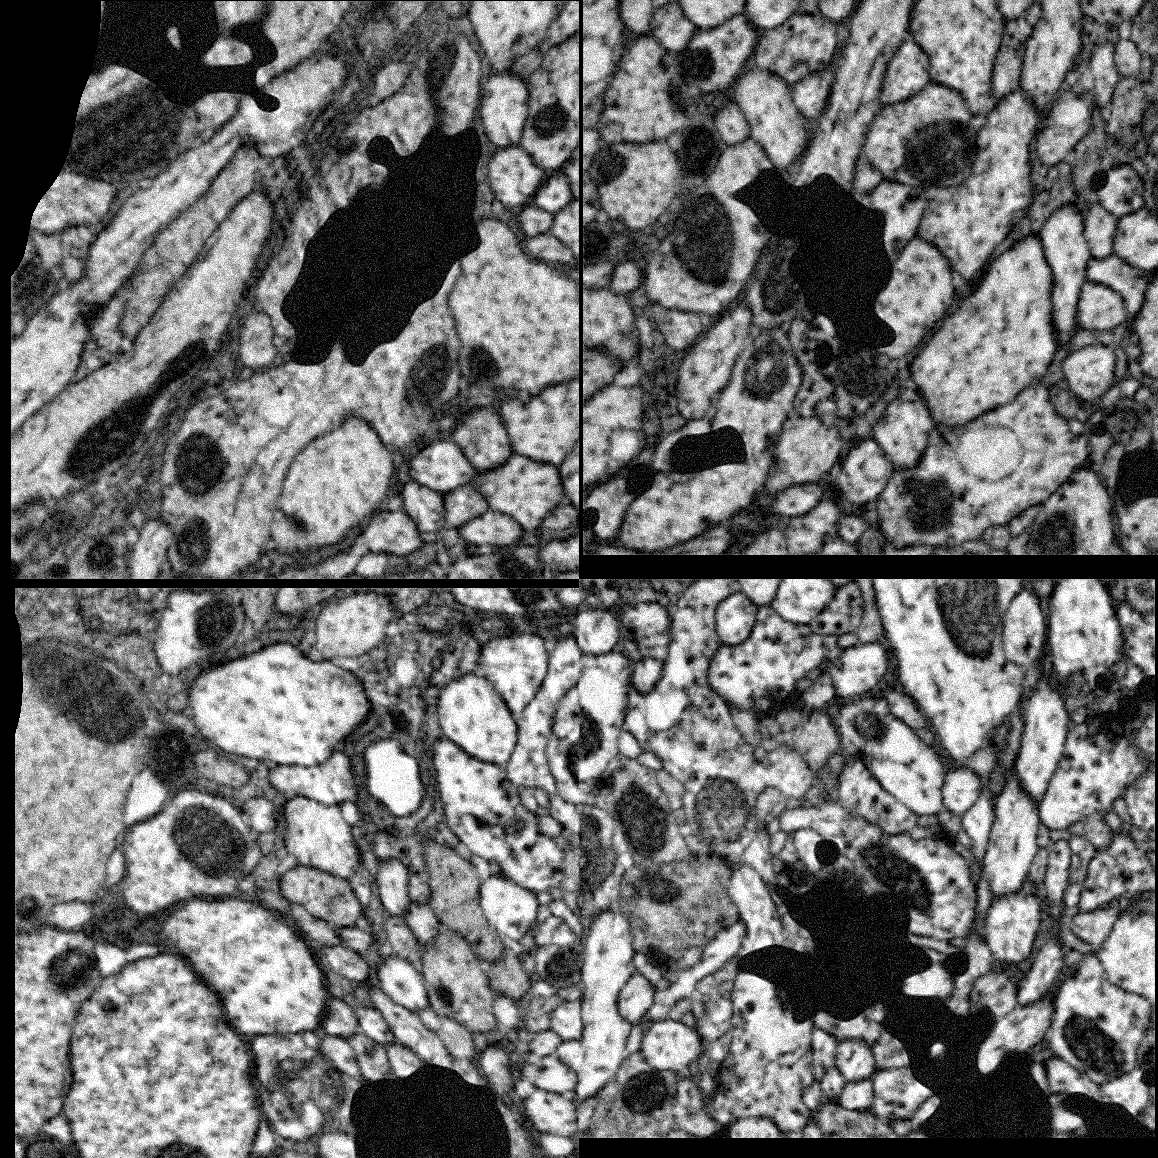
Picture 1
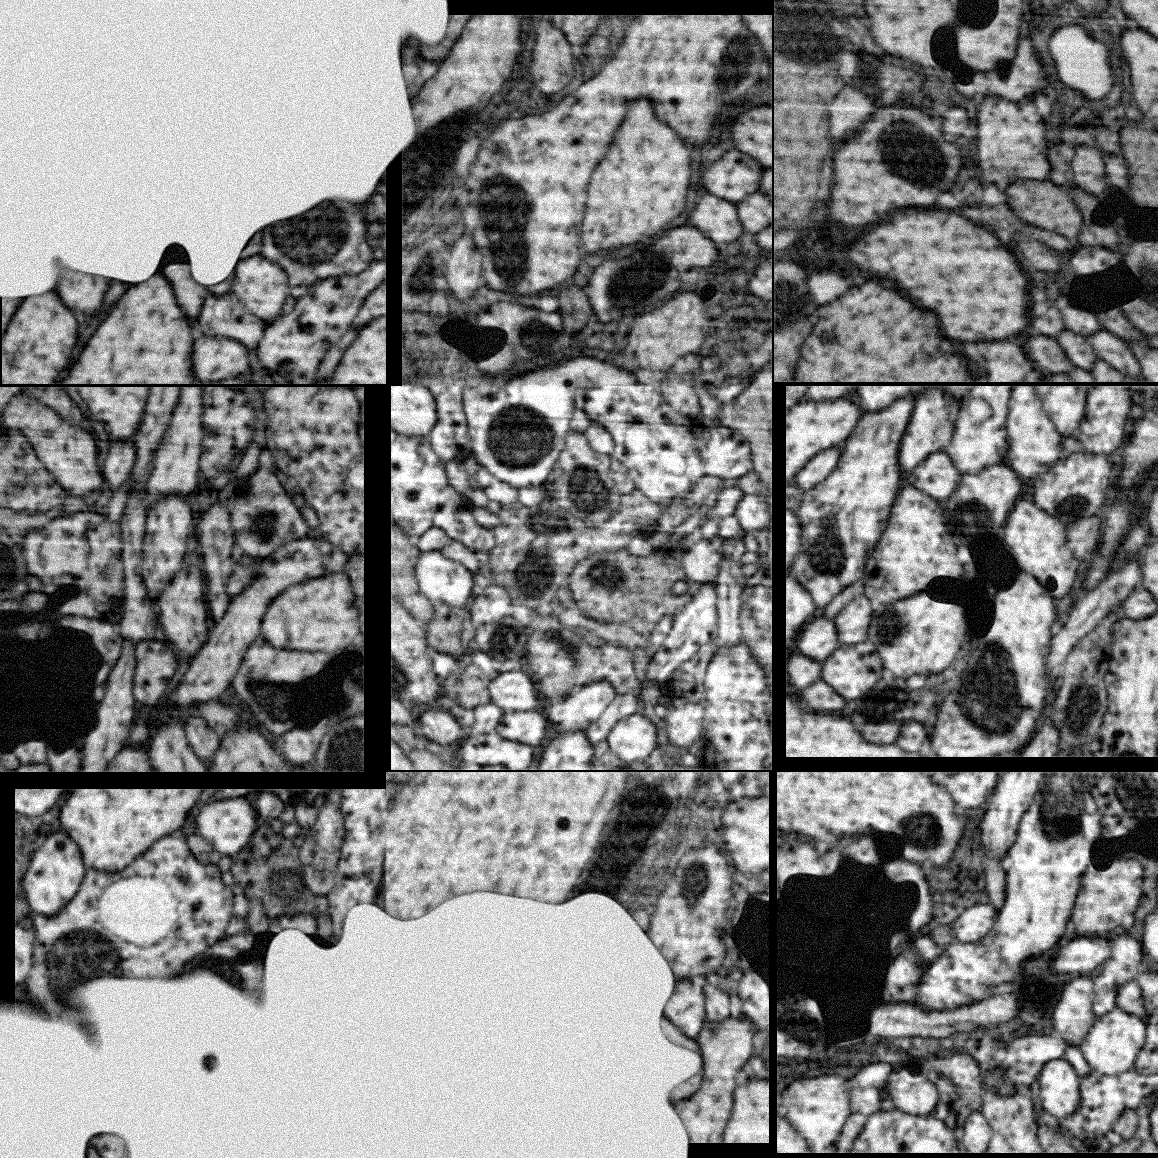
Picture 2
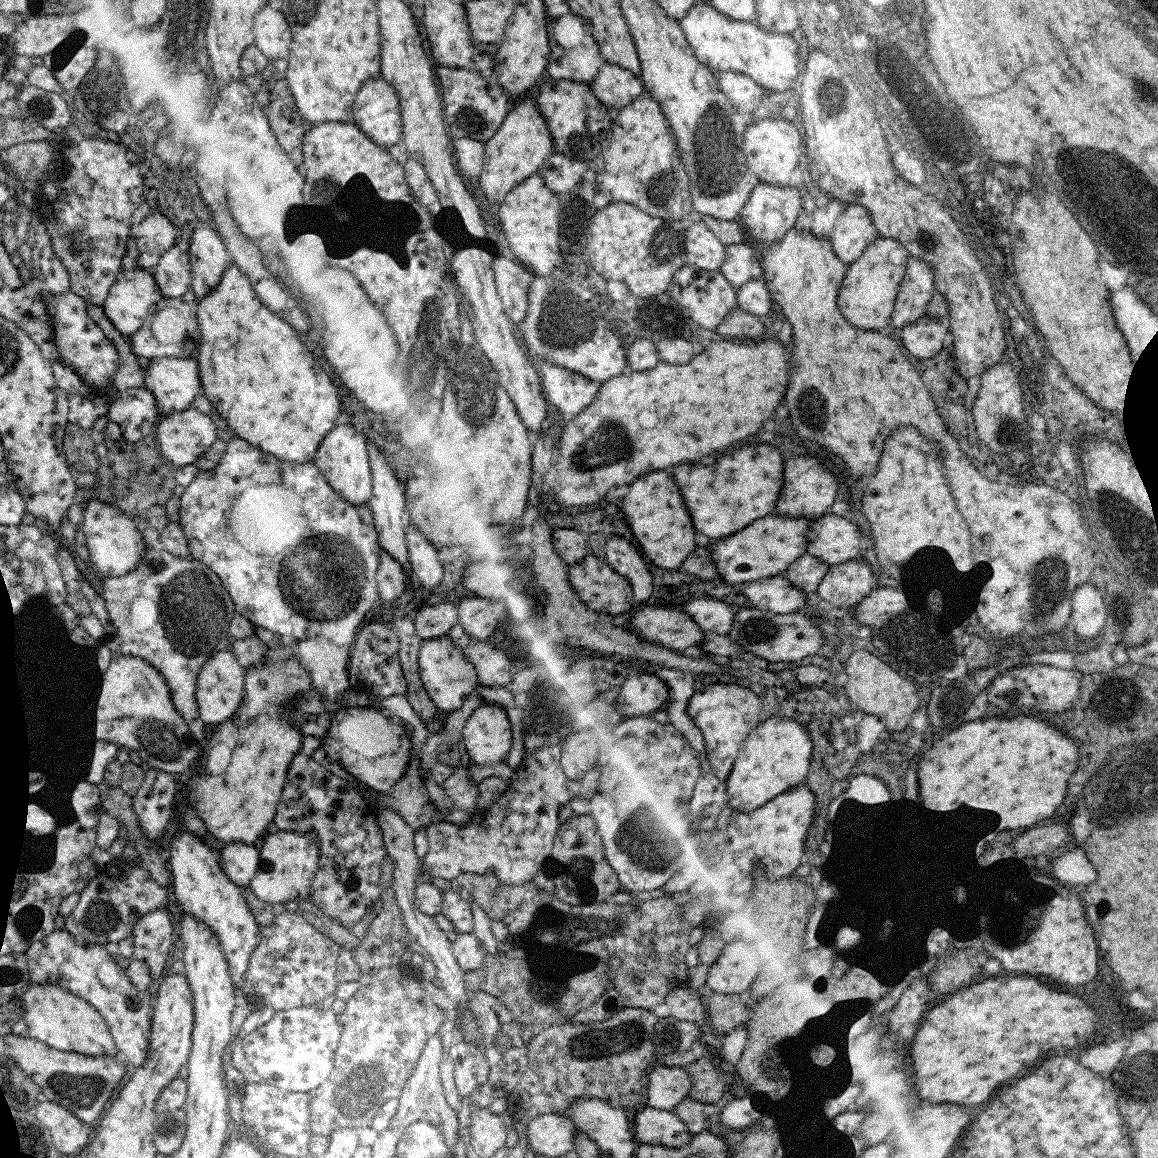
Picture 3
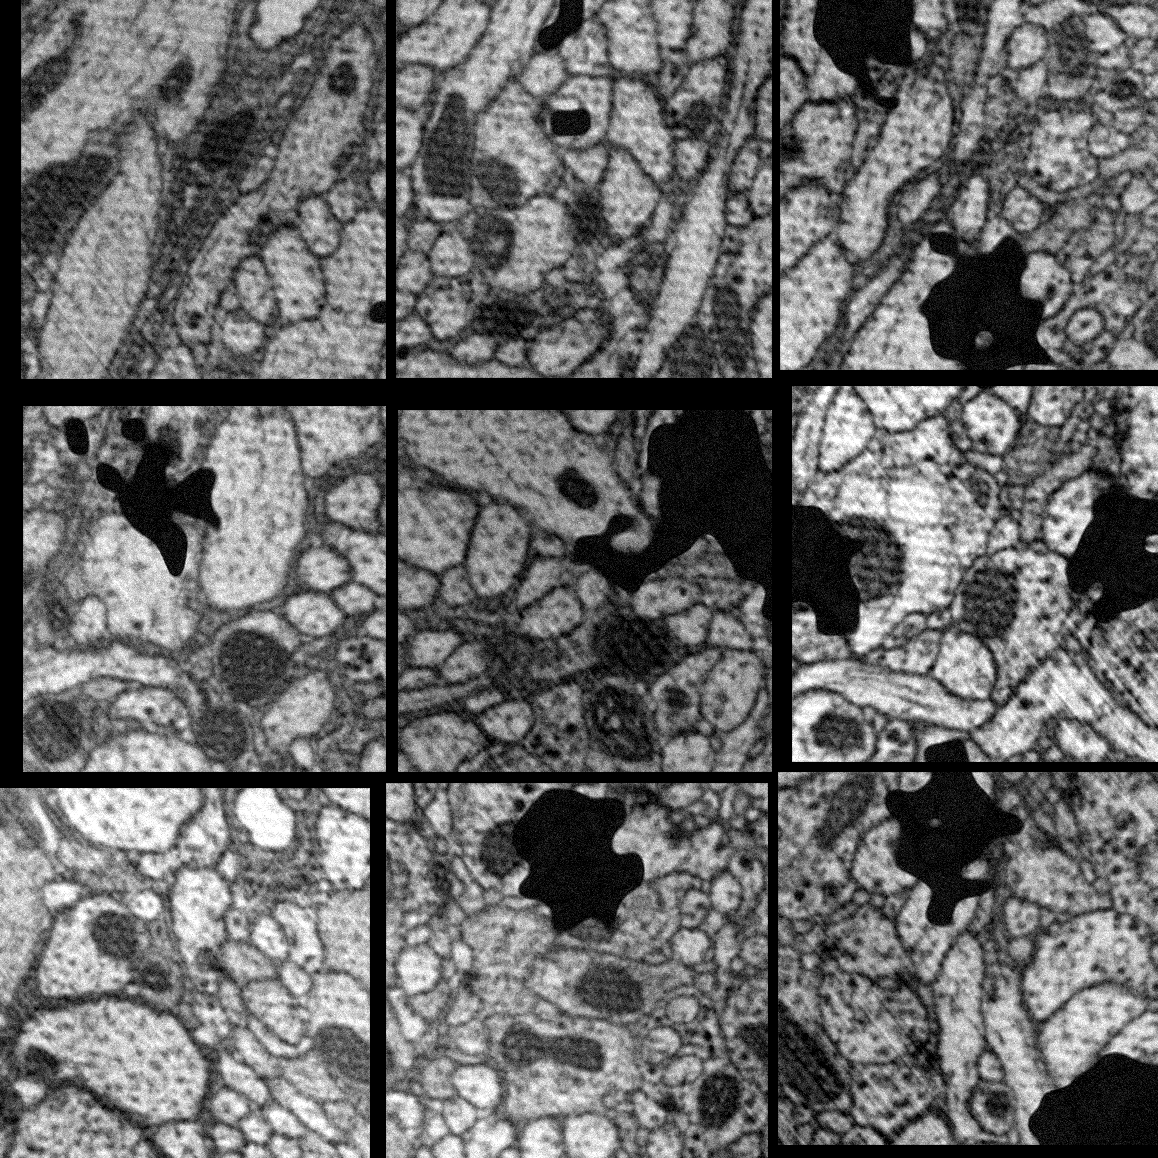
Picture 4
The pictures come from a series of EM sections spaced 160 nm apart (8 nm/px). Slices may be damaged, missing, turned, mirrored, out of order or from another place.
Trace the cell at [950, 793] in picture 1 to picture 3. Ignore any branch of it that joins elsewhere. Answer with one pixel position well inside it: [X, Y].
[240, 862]

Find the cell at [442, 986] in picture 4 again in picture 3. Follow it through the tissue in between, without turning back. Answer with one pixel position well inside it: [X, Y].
[727, 1011]

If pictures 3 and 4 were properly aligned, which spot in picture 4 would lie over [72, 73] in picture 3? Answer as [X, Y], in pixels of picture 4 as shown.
[1099, 48]

